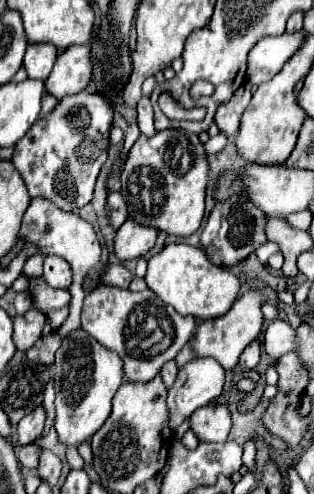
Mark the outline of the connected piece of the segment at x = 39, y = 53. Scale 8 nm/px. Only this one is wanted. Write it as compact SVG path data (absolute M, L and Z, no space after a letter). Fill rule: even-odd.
M49 43L29 45L23 65L31 79L45 81L47 75L51 73L51 67L55 65L55 59L57 59L57 49L53 45L49 45Z

